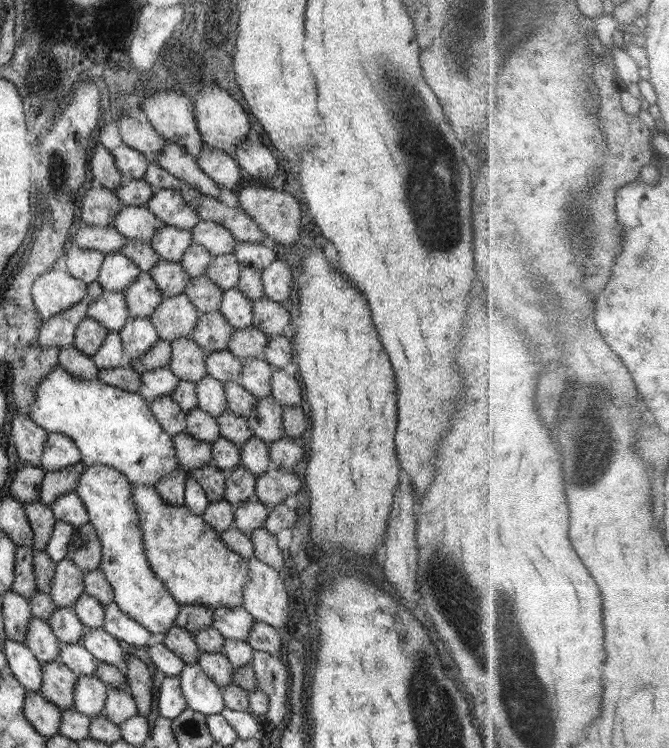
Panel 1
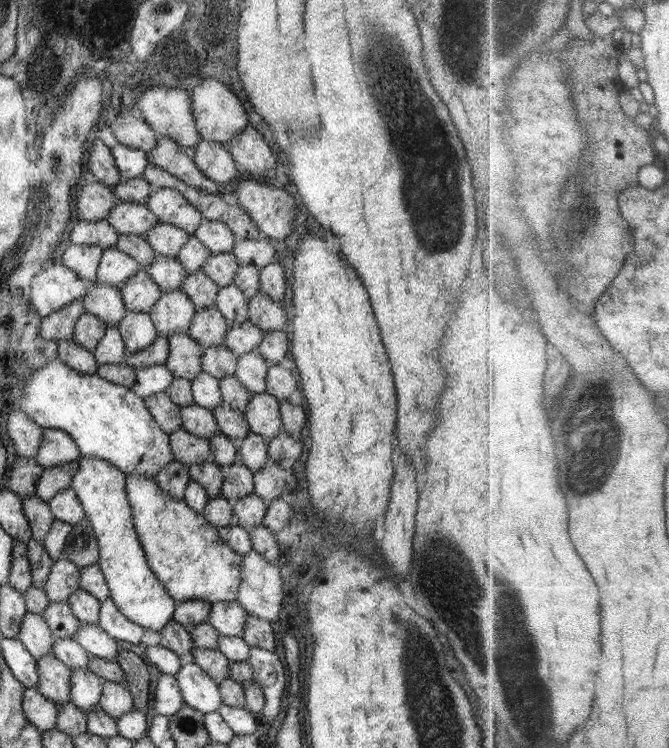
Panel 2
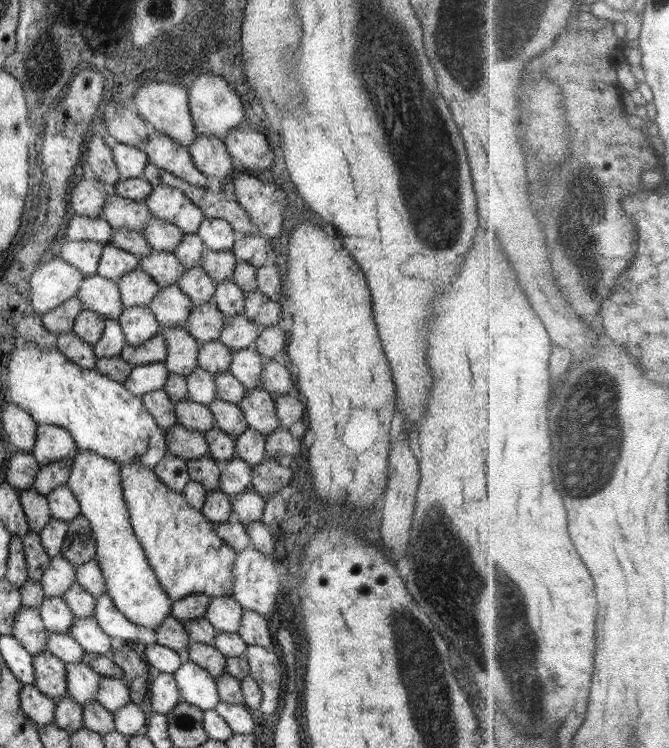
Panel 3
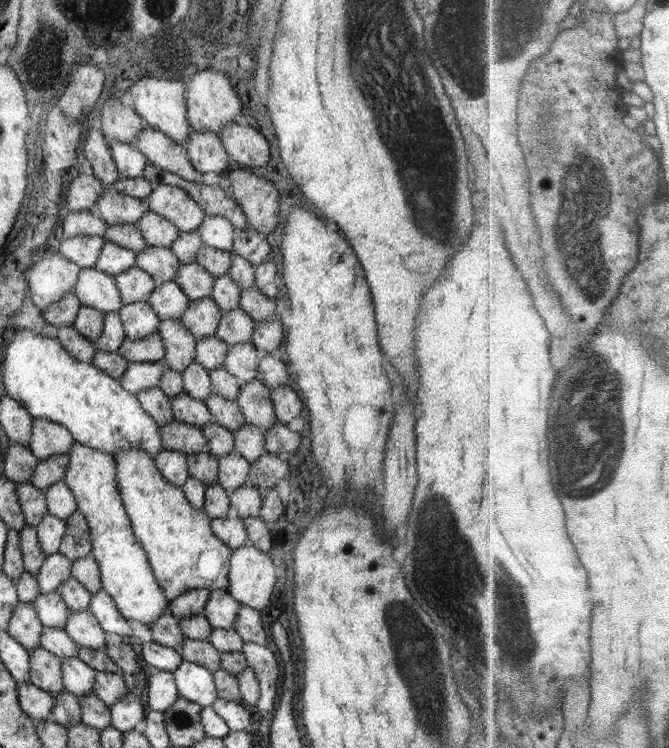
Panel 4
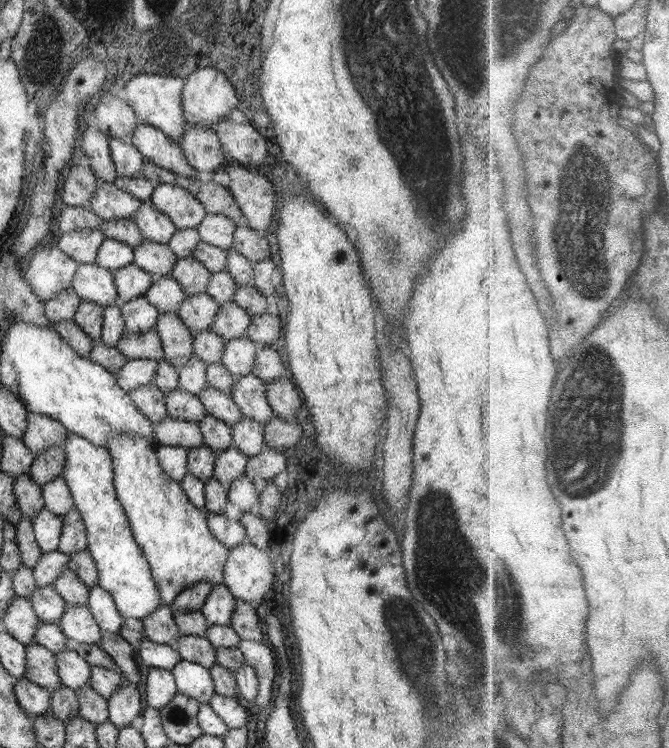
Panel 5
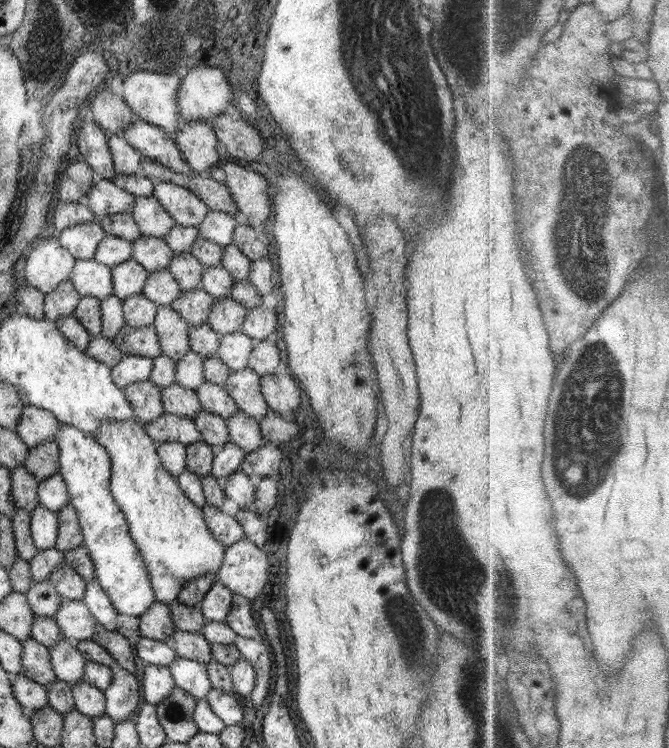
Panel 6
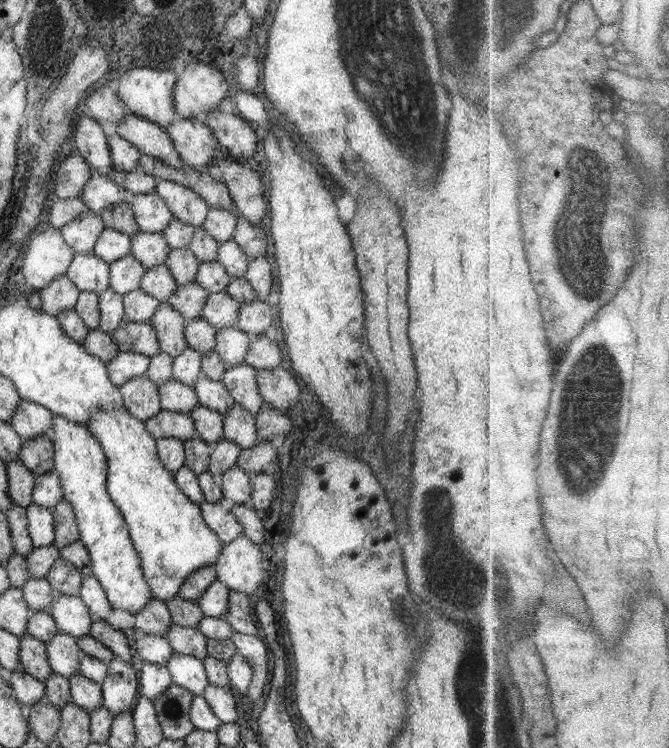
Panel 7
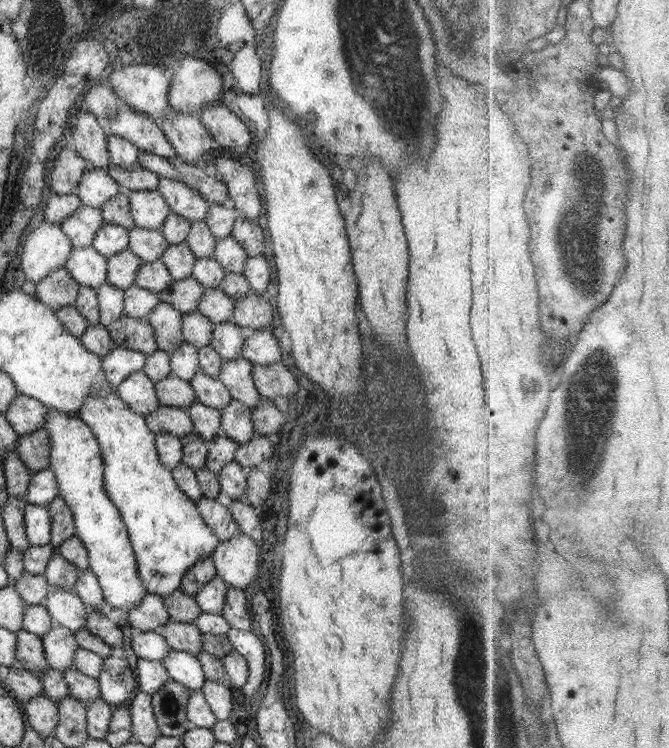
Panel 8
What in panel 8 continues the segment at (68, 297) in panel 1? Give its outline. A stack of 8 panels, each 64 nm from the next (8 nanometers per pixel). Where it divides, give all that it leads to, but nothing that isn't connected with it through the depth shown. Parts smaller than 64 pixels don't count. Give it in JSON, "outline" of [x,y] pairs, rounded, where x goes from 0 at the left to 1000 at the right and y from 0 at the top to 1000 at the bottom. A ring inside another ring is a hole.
{"outline":[[[49,291],[49,297],[43,301],[42,307],[36,310],[33,325],[33,340],[30,340],[30,350],[33,350],[33,361],[39,373],[45,373],[54,380],[63,372],[84,364],[87,358],[96,358],[105,336],[111,334],[105,317],[93,309],[88,299],[78,299],[63,291]]]}

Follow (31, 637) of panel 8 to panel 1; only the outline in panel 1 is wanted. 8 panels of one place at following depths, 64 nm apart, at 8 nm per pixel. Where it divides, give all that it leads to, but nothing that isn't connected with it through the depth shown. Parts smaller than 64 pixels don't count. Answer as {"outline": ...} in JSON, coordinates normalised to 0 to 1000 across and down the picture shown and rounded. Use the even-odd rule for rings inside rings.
{"outline":[[[87,882],[63,886],[58,926],[90,949],[111,945],[111,916],[117,902]]]}

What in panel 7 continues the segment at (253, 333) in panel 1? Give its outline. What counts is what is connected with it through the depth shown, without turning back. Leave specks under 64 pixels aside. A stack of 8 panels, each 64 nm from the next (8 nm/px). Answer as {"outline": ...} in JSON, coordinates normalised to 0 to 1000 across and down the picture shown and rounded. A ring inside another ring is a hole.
{"outline":[[[338,390],[312,392],[305,410],[302,410],[302,422],[318,437],[320,441],[335,440],[353,436],[356,430],[356,413],[360,405],[350,401]]]}

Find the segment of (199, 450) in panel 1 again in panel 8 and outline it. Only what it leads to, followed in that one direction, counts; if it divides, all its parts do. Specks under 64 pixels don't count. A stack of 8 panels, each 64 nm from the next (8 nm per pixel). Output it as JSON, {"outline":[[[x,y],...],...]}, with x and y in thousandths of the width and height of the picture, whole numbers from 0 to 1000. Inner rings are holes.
{"outline":[[[236,541],[230,551],[217,556],[217,563],[230,580],[251,579],[269,586],[290,578],[287,560],[272,544]]]}

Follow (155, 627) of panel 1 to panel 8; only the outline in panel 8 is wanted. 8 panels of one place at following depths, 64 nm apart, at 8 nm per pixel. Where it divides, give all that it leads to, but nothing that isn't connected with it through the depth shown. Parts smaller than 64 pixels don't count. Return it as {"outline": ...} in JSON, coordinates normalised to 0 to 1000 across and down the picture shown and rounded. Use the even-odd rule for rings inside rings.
{"outline":[[[72,547],[66,572],[72,576],[76,595],[73,608],[73,628],[82,635],[88,651],[88,664],[99,671],[109,689],[114,717],[129,731],[133,746],[133,761],[143,769],[151,785],[160,813],[179,813],[191,816],[206,809],[221,791],[212,782],[206,770],[206,754],[203,743],[194,727],[194,719],[188,703],[182,697],[176,679],[164,668],[154,650],[154,616],[151,603],[141,579],[135,571],[118,557],[102,555],[96,551]]]}

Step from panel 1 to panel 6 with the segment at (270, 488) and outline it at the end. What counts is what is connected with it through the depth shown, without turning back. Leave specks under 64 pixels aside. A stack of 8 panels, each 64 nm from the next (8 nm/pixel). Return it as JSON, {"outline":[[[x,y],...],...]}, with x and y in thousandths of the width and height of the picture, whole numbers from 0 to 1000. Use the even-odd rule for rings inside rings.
{"outline":[[[398,592],[378,604],[366,606],[359,628],[368,635],[414,638],[422,612],[422,604],[413,594]]]}

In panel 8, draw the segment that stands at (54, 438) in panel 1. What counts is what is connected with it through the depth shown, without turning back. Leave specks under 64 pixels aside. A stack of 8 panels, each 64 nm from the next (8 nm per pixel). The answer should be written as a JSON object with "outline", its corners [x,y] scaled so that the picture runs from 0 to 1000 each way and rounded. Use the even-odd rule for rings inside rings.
{"outline":[[[27,525],[9,547],[7,557],[24,579],[39,582],[66,571],[69,552],[72,552],[72,545],[57,535]]]}

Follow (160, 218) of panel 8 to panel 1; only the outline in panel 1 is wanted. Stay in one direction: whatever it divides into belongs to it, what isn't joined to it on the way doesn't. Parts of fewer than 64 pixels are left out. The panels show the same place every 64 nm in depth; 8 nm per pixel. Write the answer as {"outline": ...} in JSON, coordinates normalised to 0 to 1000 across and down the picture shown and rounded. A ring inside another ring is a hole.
{"outline":[[[245,301],[230,311],[224,326],[239,346],[251,350],[269,350],[272,340],[284,332],[286,310],[262,302]]]}

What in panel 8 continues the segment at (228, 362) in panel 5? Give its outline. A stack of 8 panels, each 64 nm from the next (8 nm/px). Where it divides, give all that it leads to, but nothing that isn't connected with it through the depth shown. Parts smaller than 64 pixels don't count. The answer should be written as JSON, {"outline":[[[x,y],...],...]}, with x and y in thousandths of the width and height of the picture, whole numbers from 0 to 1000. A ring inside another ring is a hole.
{"outline":[[[347,429],[320,433],[314,463],[326,469],[333,484],[362,476],[365,456],[368,456],[368,451],[359,436],[351,434]]]}

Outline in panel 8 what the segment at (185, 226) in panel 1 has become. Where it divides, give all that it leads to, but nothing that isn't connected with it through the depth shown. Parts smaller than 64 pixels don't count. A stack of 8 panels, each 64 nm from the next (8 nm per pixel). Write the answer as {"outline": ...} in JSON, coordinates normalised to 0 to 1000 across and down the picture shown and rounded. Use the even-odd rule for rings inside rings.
{"outline":[[[239,237],[236,257],[248,266],[254,281],[284,297],[305,295],[315,271],[274,243]]]}

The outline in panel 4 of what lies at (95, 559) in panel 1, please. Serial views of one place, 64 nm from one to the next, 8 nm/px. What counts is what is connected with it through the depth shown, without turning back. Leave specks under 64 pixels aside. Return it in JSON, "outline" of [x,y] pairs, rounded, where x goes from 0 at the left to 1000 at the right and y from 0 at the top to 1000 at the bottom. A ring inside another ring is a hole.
{"outline":[[[114,682],[97,697],[97,713],[87,739],[99,743],[105,751],[121,747],[138,738],[135,706],[127,691]]]}

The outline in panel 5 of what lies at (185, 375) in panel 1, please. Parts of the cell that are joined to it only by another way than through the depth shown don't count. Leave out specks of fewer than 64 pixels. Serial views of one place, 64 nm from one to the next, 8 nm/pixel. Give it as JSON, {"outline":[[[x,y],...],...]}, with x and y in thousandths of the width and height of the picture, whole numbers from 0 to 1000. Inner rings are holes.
{"outline":[[[238,417],[233,436],[244,463],[245,479],[263,492],[281,484],[288,475],[288,447],[262,417]]]}

